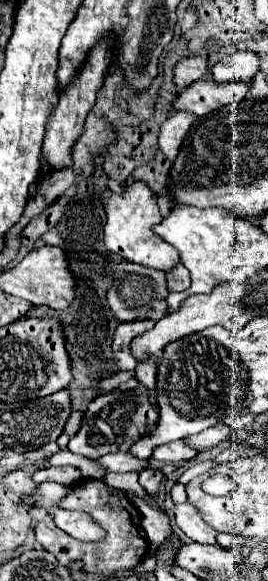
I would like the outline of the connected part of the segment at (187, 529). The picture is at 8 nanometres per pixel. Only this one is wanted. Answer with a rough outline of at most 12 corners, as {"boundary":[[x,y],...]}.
{"boundary":[[187,501],[175,505],[179,529],[195,543],[215,545],[217,531]]}

